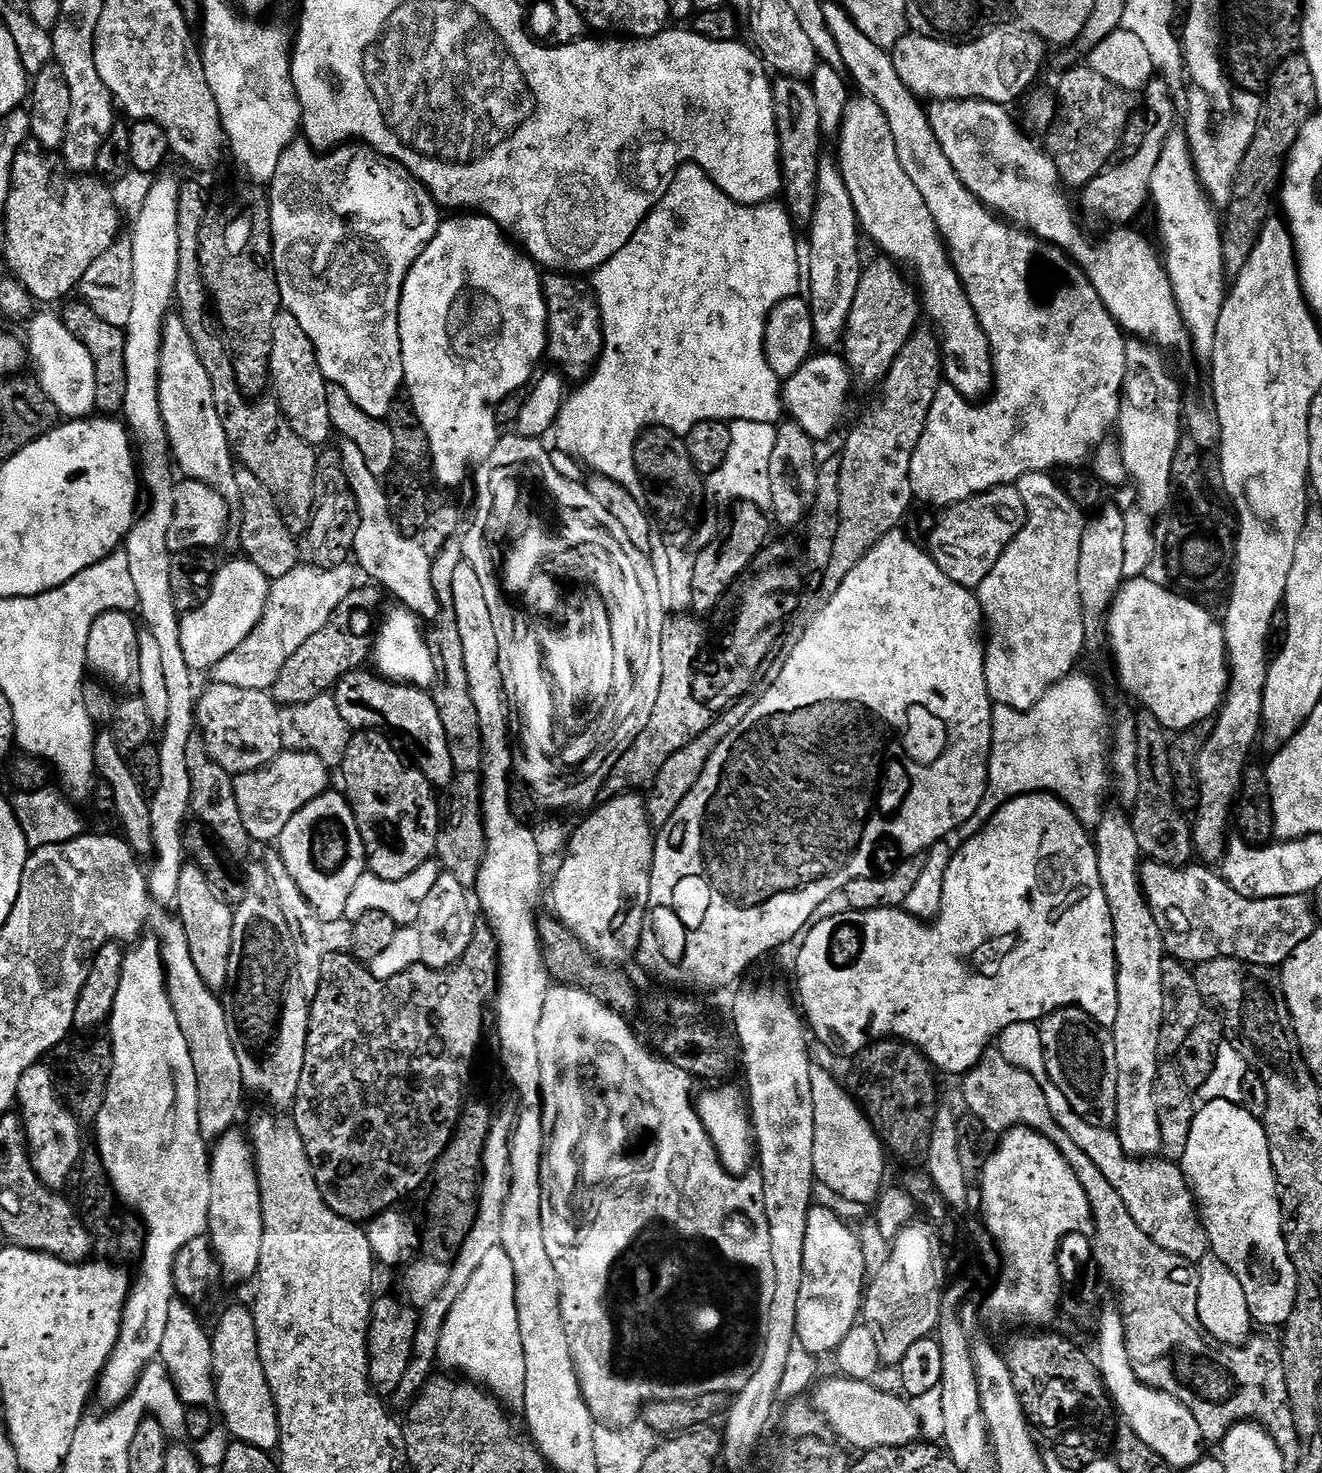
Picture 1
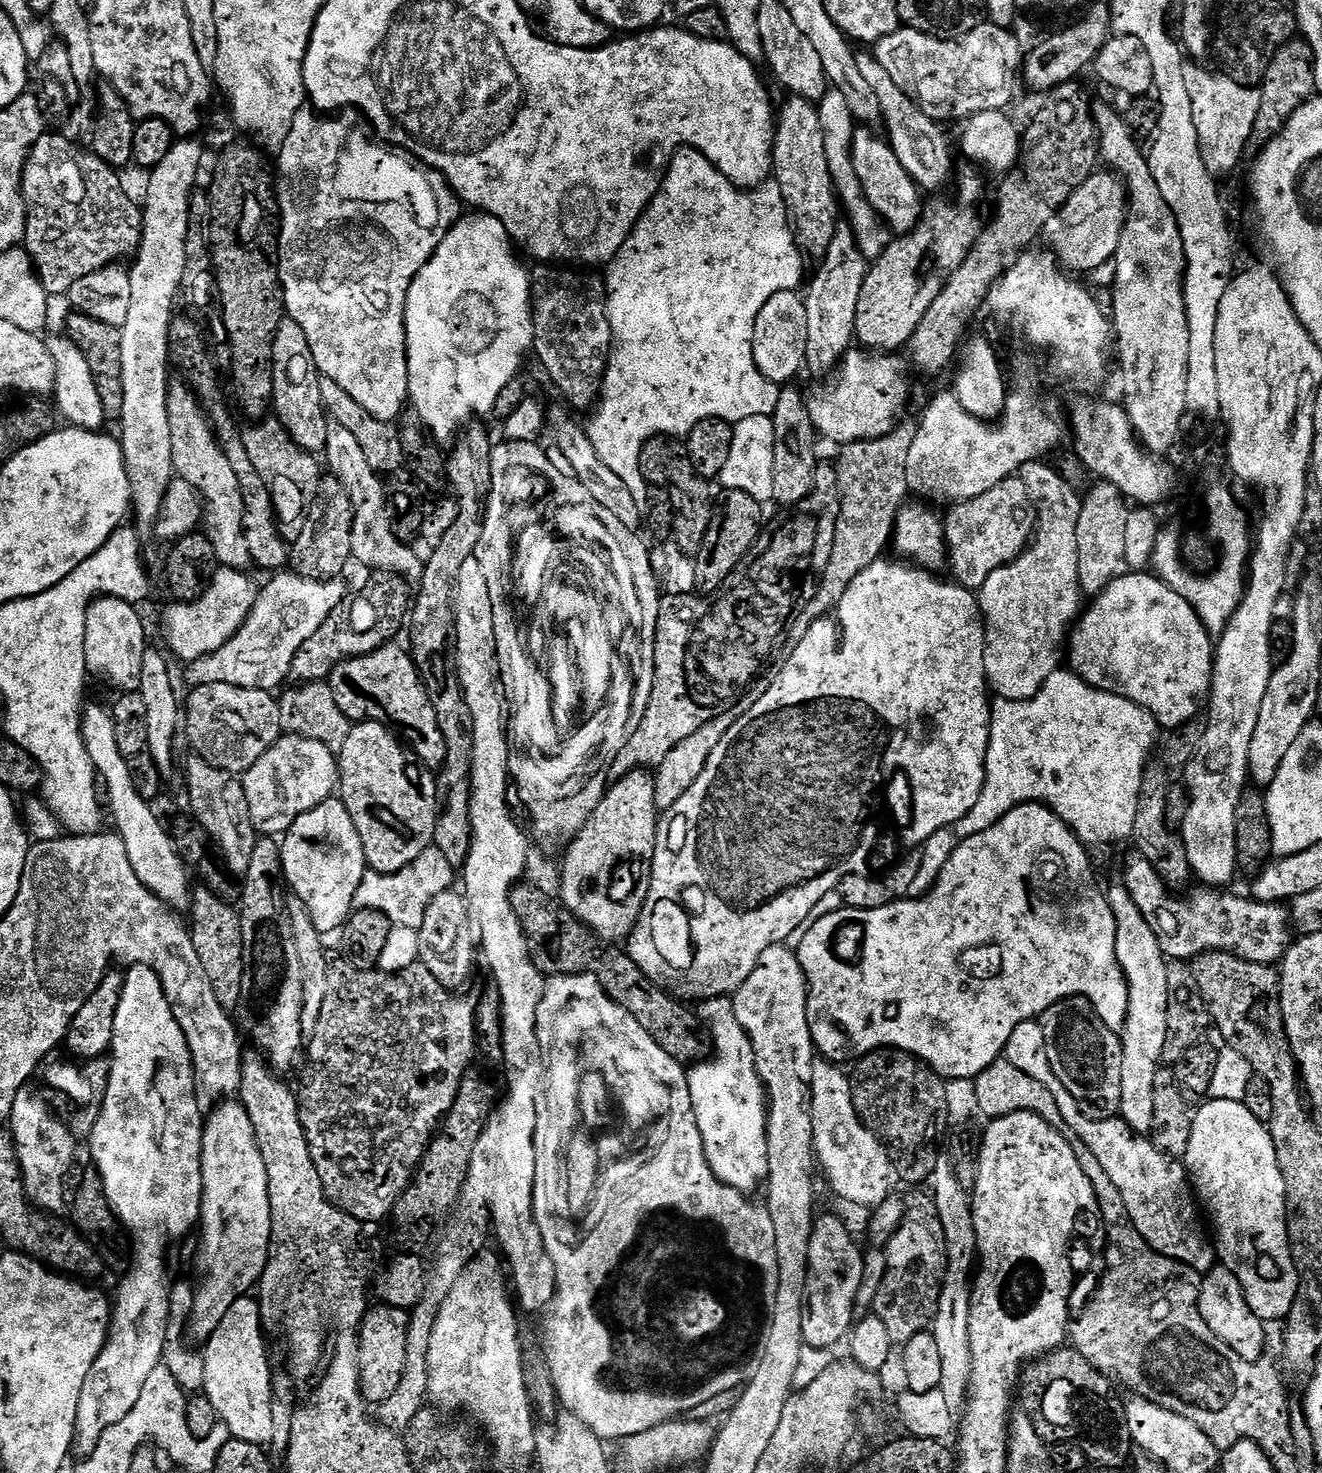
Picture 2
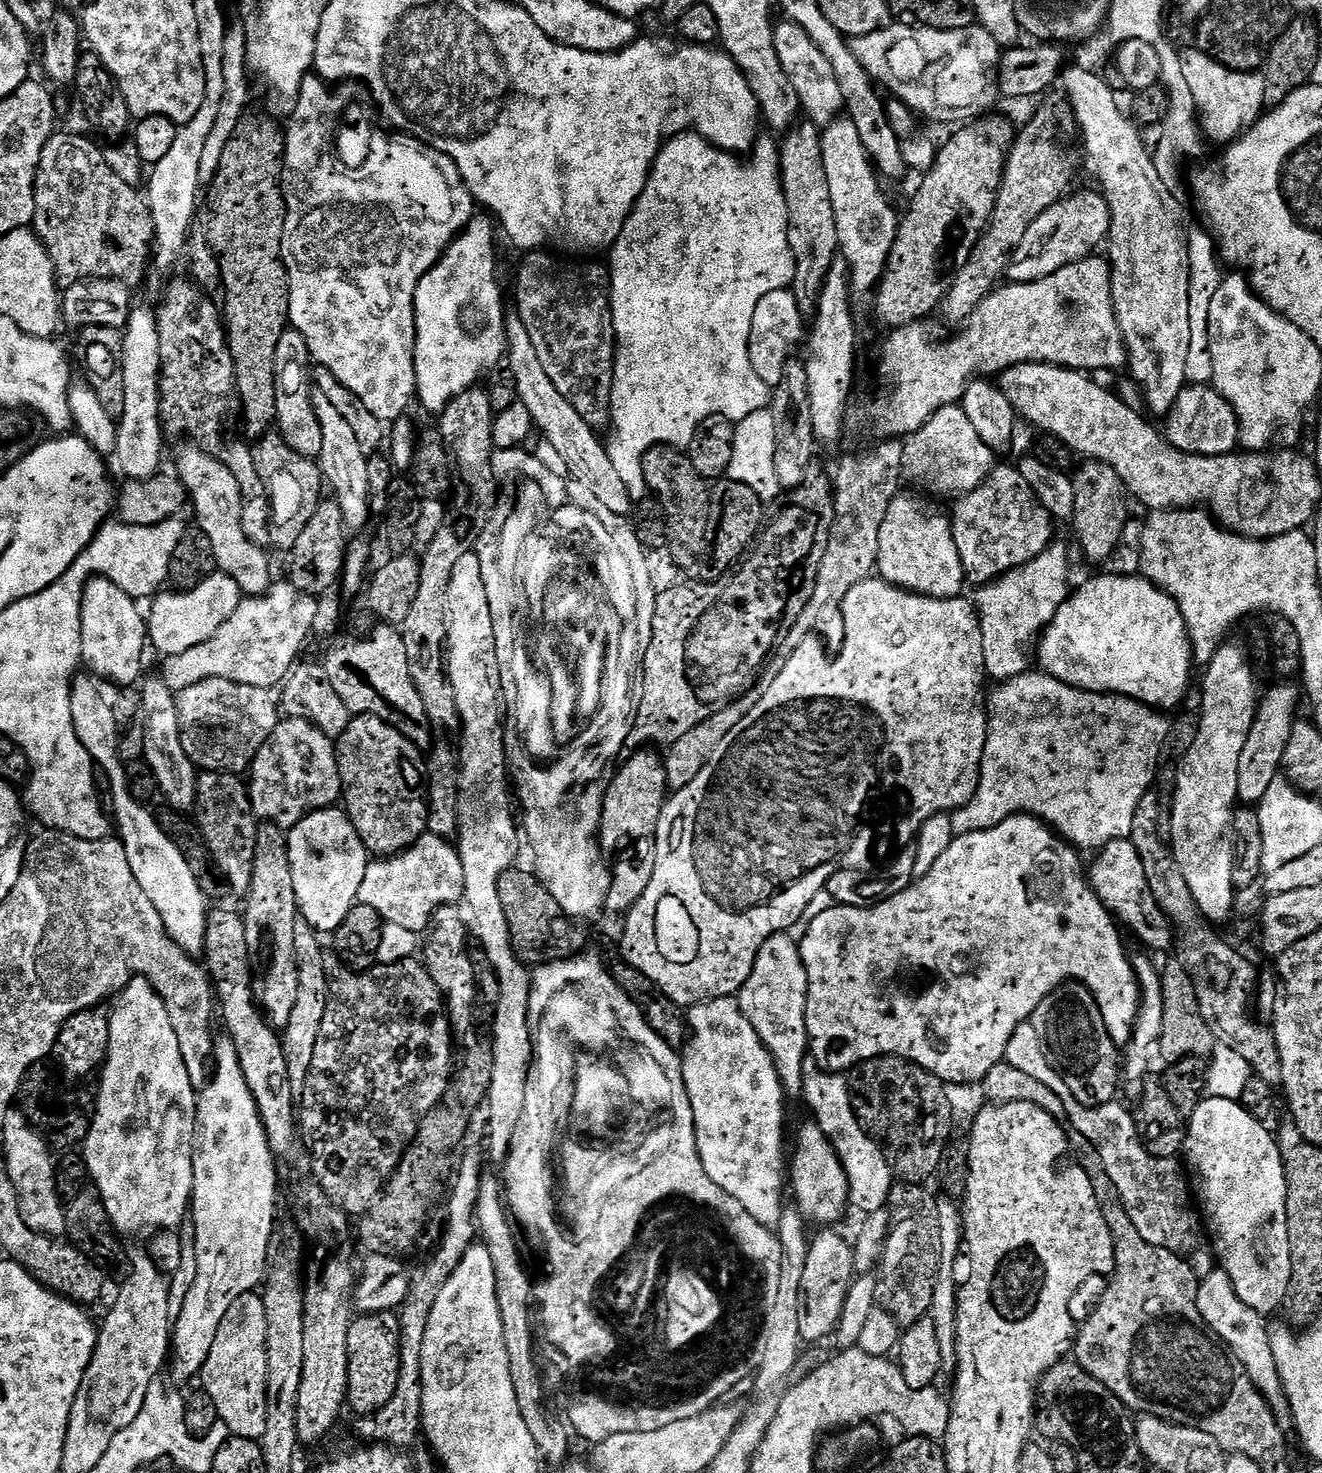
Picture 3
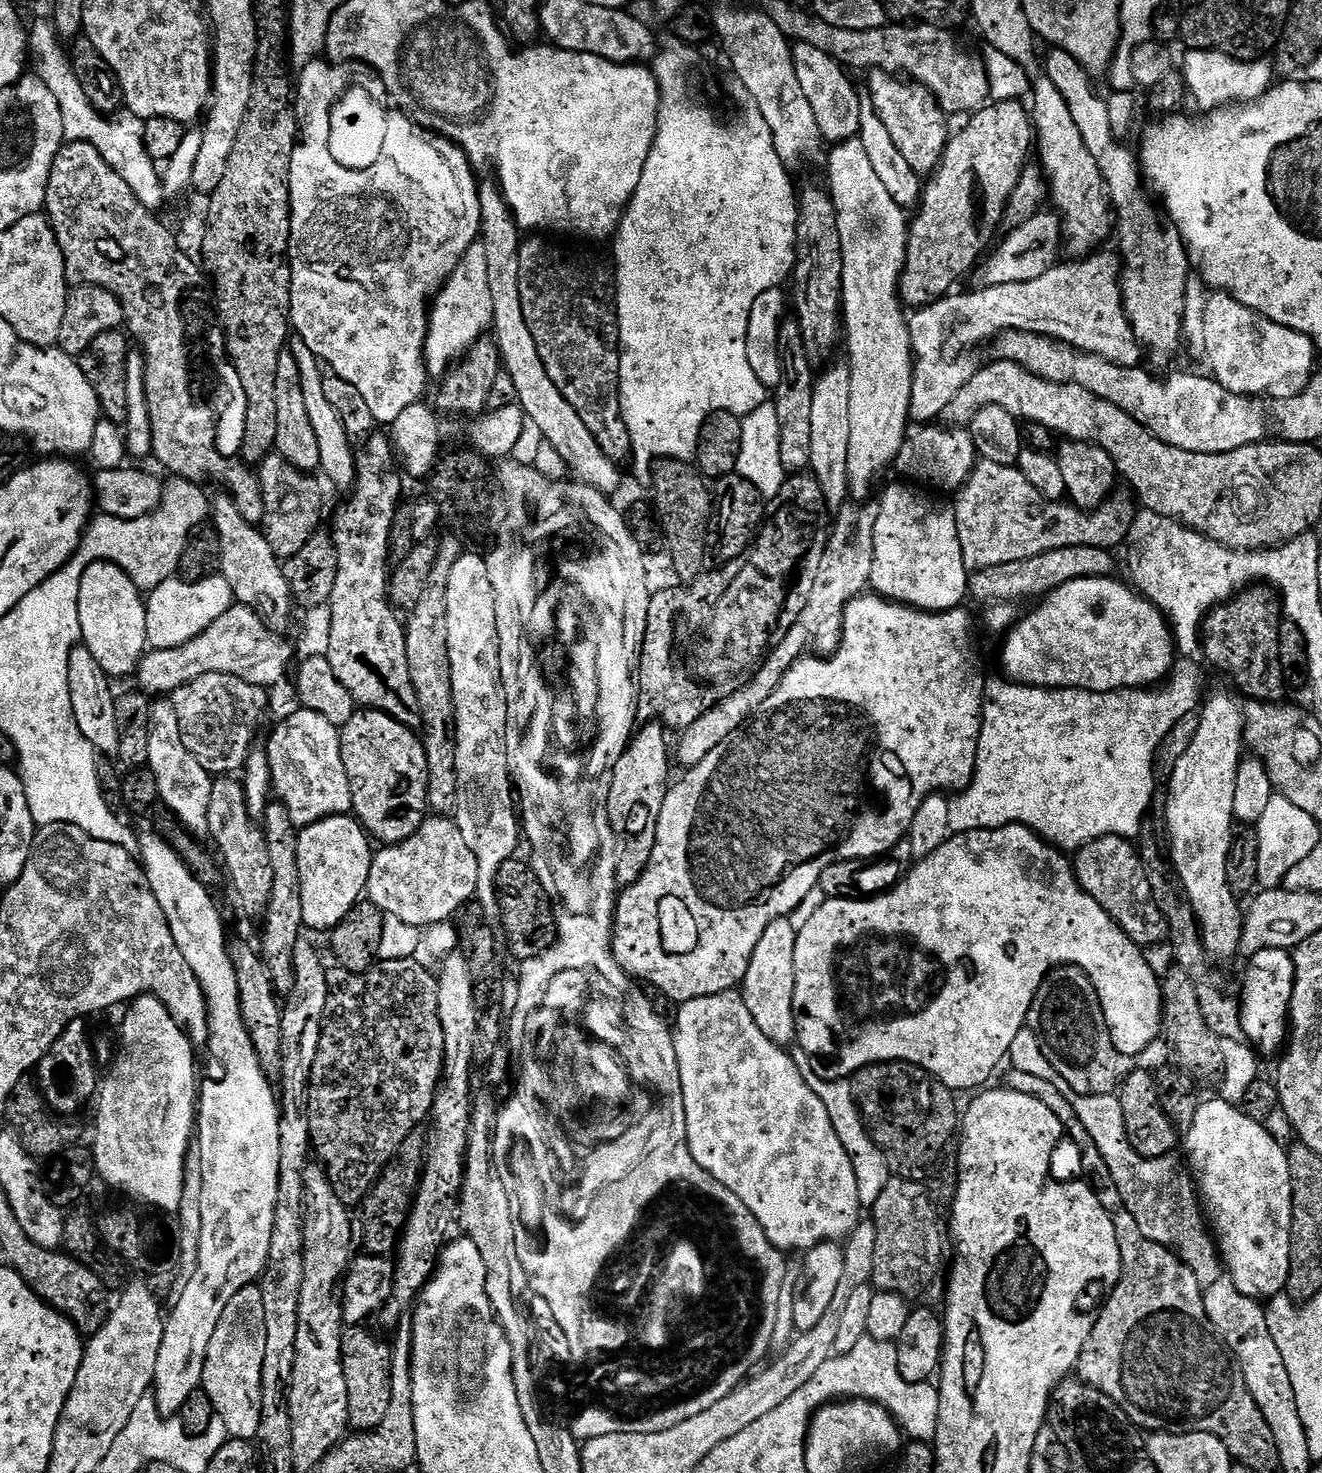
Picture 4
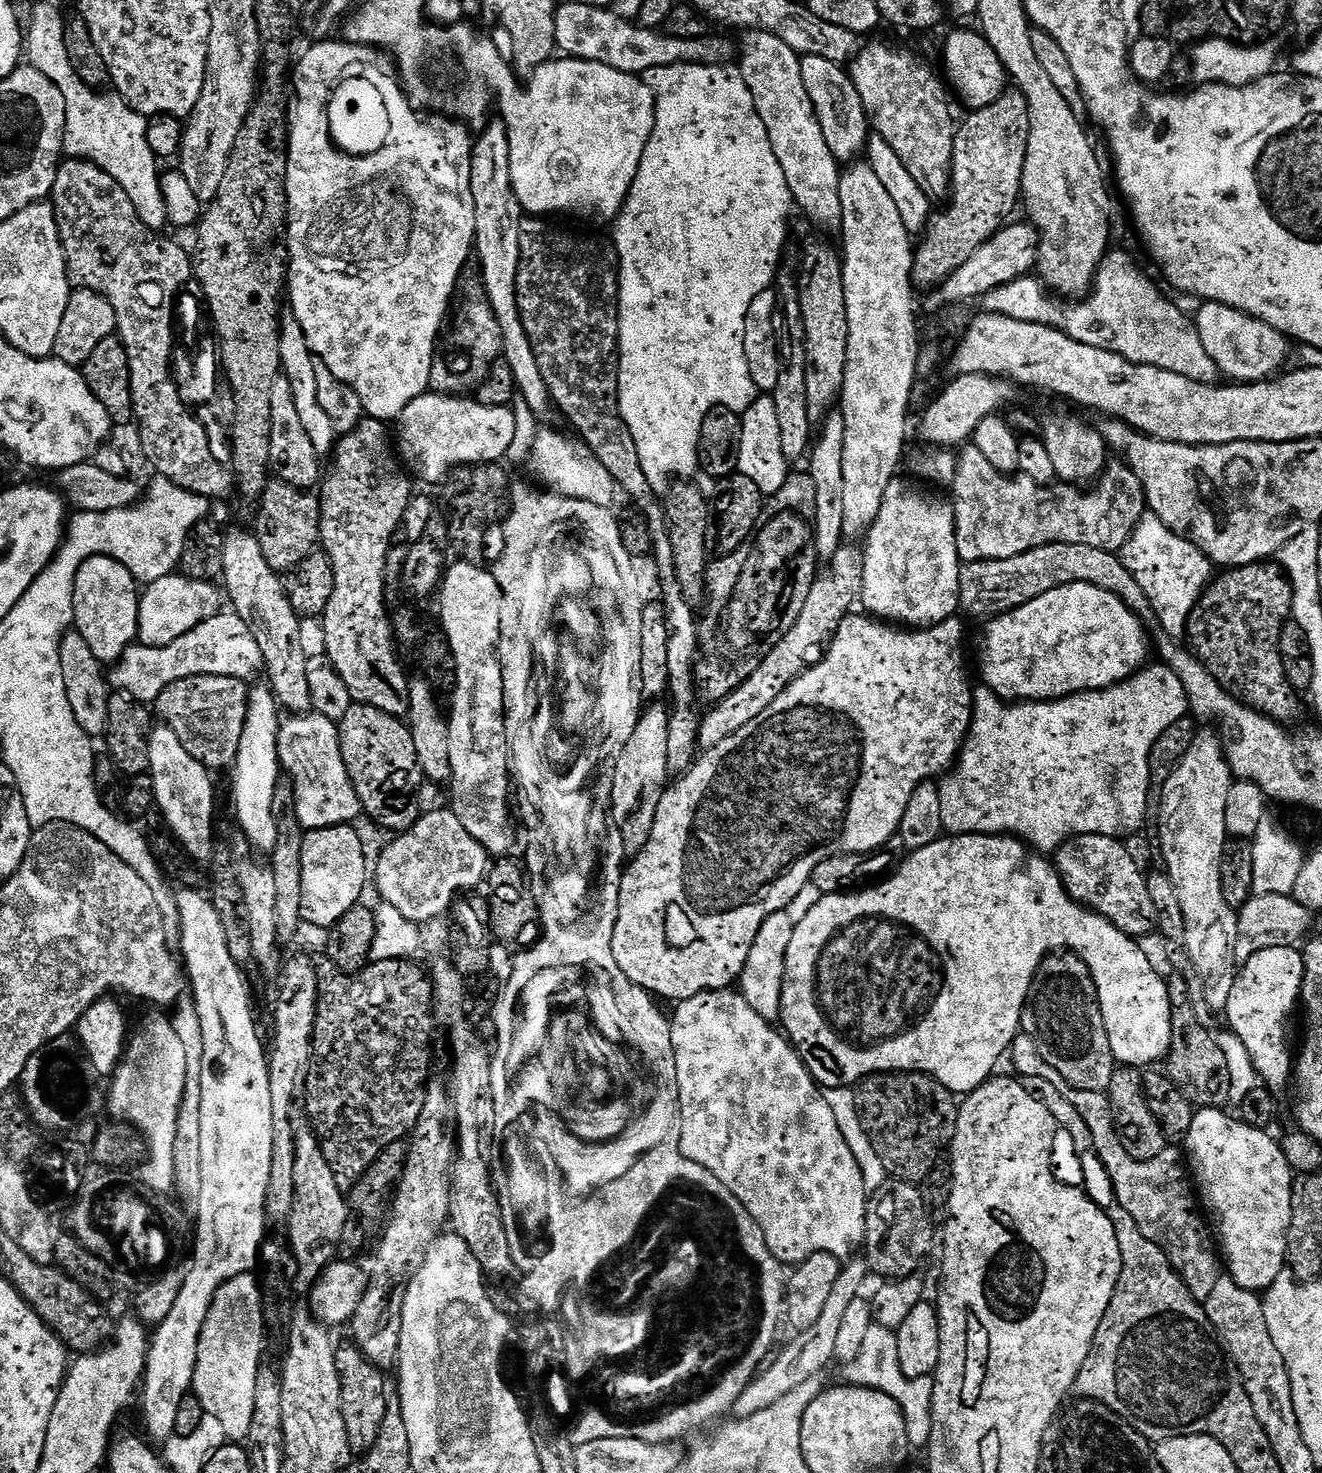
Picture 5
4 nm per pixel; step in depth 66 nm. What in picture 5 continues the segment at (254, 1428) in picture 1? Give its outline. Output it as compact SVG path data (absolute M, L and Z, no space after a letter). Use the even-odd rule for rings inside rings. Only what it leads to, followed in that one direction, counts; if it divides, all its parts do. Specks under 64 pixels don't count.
M244 1273L239 1276L238 1280L230 1280L216 1294L216 1299L212 1302L212 1308L208 1312L206 1322L202 1326L202 1334L200 1335L200 1345L198 1346L198 1358L196 1359L196 1369L194 1370L194 1378L192 1379L192 1392L202 1402L205 1413L214 1418L218 1418L218 1422L222 1424L222 1429L225 1430L227 1439L232 1442L247 1441L250 1434L250 1426L254 1422L254 1389L258 1386L258 1370L264 1356L264 1296L260 1293L262 1284L259 1279L255 1280L253 1273Z

